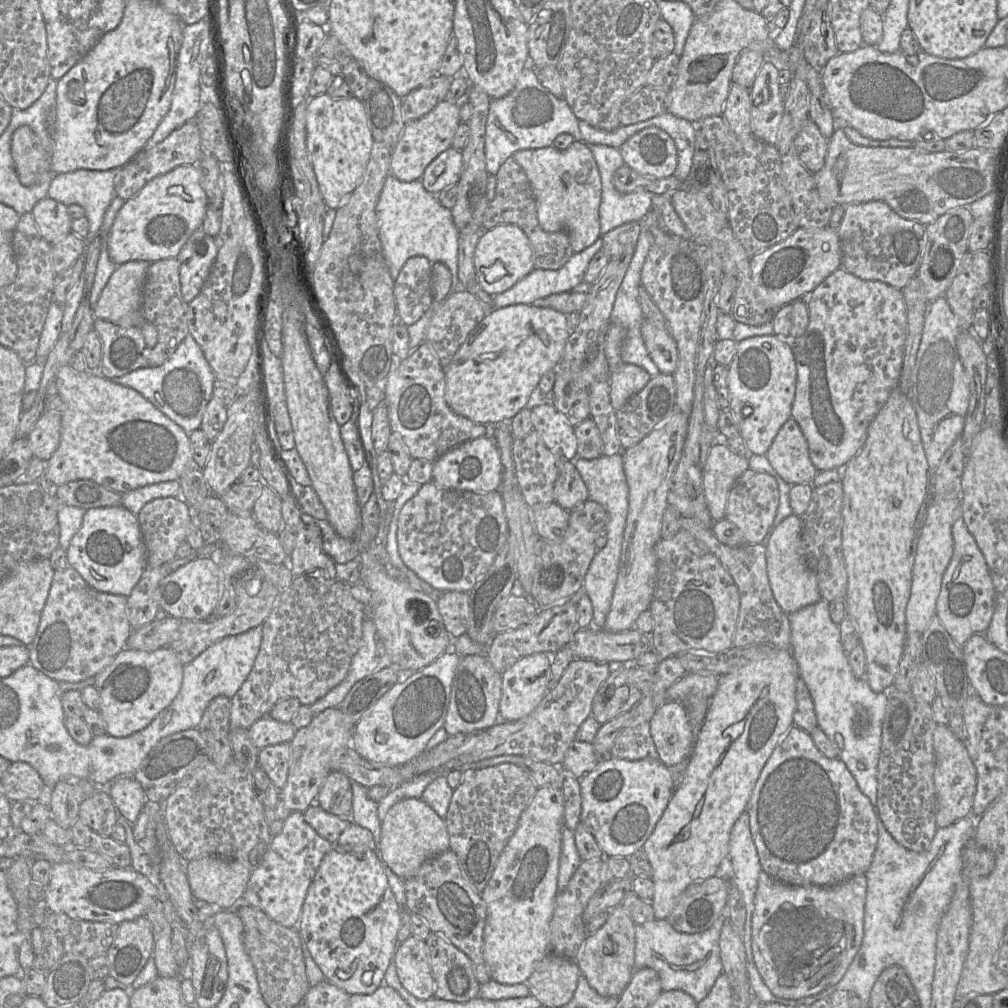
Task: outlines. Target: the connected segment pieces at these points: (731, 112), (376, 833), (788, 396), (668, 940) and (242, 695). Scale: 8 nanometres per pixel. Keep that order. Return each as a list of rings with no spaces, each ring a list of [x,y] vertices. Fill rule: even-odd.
[[[732,83],[723,107],[722,117],[735,134],[753,136],[751,131],[750,89]]]
[[[351,780],[353,803],[351,821],[367,828],[373,835],[376,846],[380,848],[381,823],[378,818],[378,803],[368,796],[368,788]]]
[[[773,334],[738,342],[736,354],[728,366],[728,398],[750,455],[765,455],[782,425],[791,417],[796,381],[790,340]]]
[[[727,911],[716,919],[713,925],[697,933],[683,933],[675,930],[667,919],[653,919],[643,924],[635,924],[635,961],[634,970],[641,968],[654,969],[661,982],[663,991],[681,990],[689,994],[697,1003],[703,1000],[710,992],[717,977],[723,972],[720,957],[719,937],[725,921],[728,920]]]
[[[308,574],[294,577],[289,587],[282,591],[270,614],[261,625],[263,633],[262,642],[254,666],[241,688],[231,698],[231,731],[234,729],[248,730],[256,721],[269,715],[273,707],[283,699],[297,698],[301,704],[309,706],[315,703],[318,699],[324,697],[331,689],[337,686],[346,677],[350,668],[351,660],[360,646],[363,621],[364,606],[353,597],[351,593],[351,585],[343,583],[339,580],[325,580],[324,578],[309,577]]]

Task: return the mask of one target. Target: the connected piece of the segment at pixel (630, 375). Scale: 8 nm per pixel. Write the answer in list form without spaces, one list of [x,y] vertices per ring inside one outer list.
[[[621,363],[610,374],[610,402],[615,411],[628,399],[644,388],[650,381],[650,374],[632,363]]]

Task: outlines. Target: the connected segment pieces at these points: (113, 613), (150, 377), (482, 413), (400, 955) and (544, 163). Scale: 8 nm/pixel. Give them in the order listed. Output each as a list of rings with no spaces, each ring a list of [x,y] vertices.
[[[70,566],[56,569],[37,633],[28,646],[29,664],[57,682],[76,683],[94,678],[126,647],[131,633],[127,597],[95,590]]]
[[[188,333],[175,352],[162,365],[139,368],[111,380],[136,390],[185,432],[191,433],[200,428],[206,406],[213,397],[215,374],[201,347]]]
[[[514,304],[488,310],[444,368],[447,405],[454,413],[479,424],[509,423],[526,406],[543,374],[557,367],[569,336],[567,315],[552,308]]]
[[[414,935],[409,936],[397,947],[393,963],[401,984],[409,993],[419,999],[434,997],[435,981],[425,940]]]
[[[574,140],[565,150],[558,150],[552,145],[539,149],[520,150],[512,157],[523,168],[530,181],[540,227],[546,232],[567,232],[575,253],[594,244],[600,234],[599,207],[602,190],[599,169],[588,145],[583,141]]]

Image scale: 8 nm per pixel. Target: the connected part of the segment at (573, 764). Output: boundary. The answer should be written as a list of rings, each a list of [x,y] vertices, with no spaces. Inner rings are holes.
[[[574,740],[565,754],[562,767],[565,774],[581,779],[590,773],[601,760],[592,743]]]

